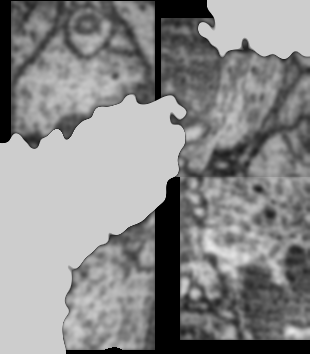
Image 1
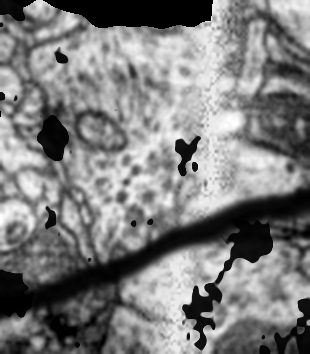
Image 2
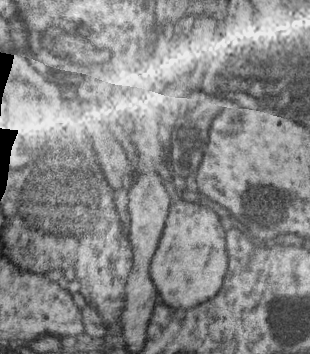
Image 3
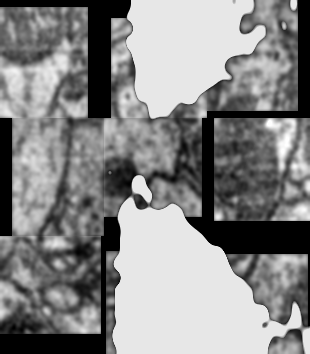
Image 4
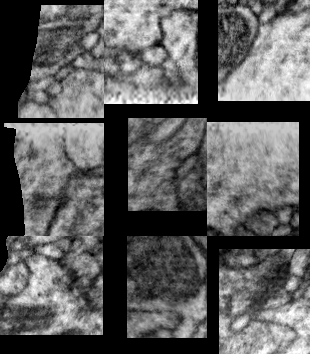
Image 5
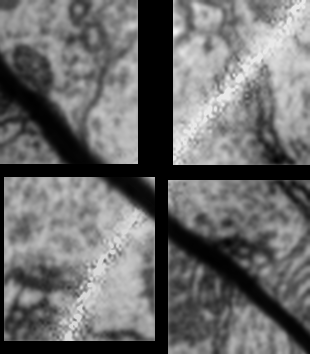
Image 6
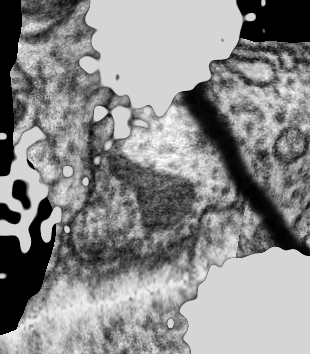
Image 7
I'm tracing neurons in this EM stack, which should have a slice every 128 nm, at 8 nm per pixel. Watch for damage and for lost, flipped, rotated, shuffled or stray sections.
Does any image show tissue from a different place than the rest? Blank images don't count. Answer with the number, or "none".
5

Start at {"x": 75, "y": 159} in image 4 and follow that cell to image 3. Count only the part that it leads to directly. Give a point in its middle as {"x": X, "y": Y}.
{"x": 278, "y": 177}

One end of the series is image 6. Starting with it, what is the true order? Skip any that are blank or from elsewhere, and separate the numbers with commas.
6, 4, 1, 7, 2, 3

